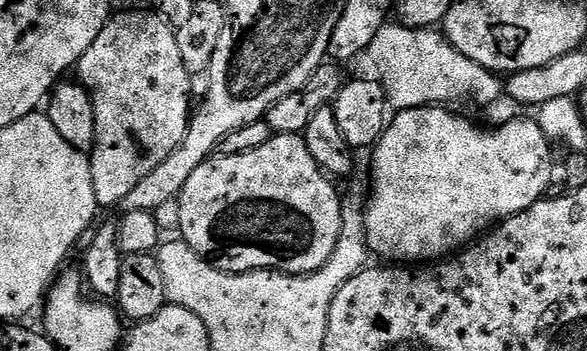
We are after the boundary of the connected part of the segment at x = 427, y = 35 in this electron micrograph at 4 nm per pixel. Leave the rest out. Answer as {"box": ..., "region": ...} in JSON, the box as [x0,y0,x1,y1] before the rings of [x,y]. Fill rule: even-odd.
{"box":[367,24,502,111],"region":[[[386,24],[374,36],[367,57],[372,58],[375,77],[384,85],[393,111],[413,110],[423,106],[472,101],[476,106],[492,106],[502,98],[502,82],[492,71],[466,60],[436,28]]]}

